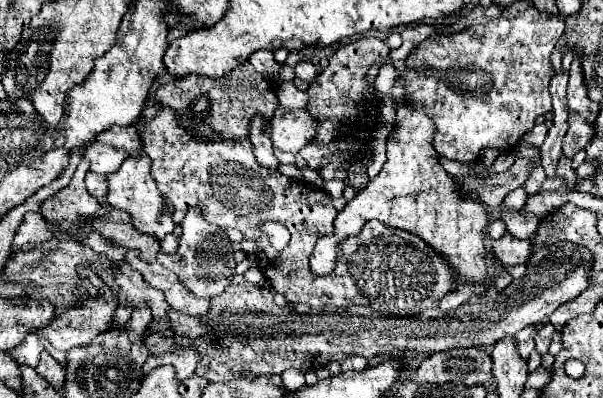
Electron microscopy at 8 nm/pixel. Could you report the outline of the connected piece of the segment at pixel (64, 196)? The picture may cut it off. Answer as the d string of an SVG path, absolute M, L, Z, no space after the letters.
M83 159L71 183L63 187L57 195L49 197L39 211L53 231L63 233L65 237L73 235L77 241L83 241L89 235L87 225L83 225L83 221L87 221L87 217L95 217L101 209L99 201L85 187L87 171L89 165Z

